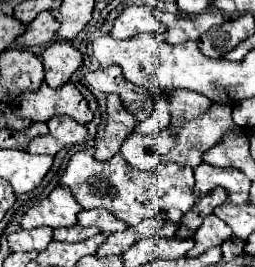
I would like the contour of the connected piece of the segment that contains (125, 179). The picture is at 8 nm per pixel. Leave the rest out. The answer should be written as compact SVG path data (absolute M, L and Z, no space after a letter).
M84 149L72 155L66 173L60 179L60 185L70 187L72 195L84 209L106 209L126 221L128 225L138 225L148 217L170 217L180 221L180 217L190 211L196 203L192 193L194 175L192 169L178 163L158 165L152 171L130 169L122 155L114 155L108 161L96 161L92 149Z

